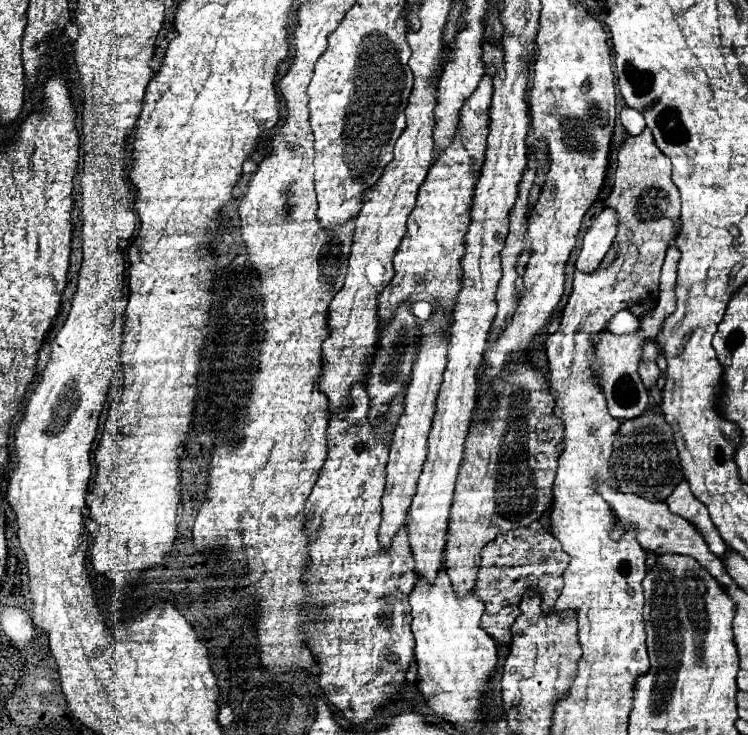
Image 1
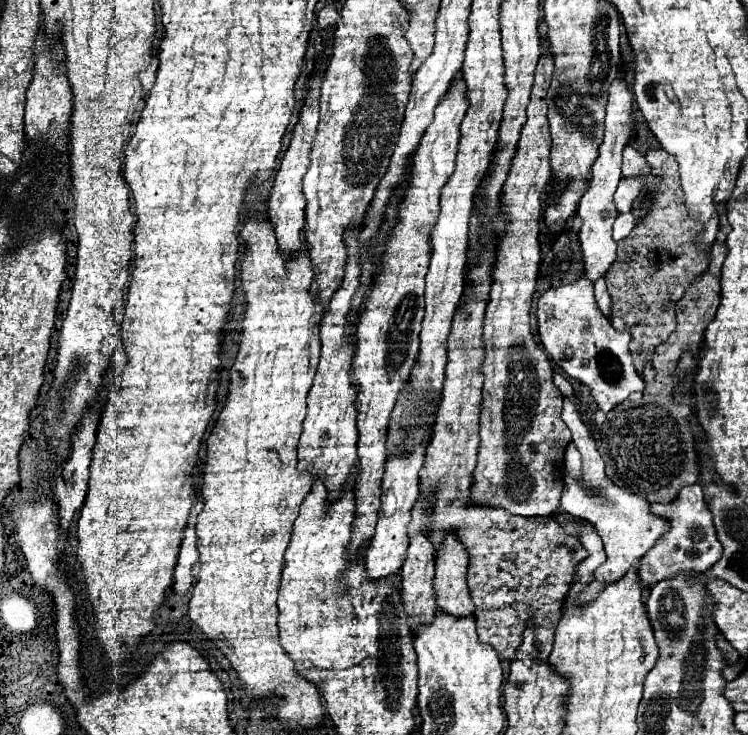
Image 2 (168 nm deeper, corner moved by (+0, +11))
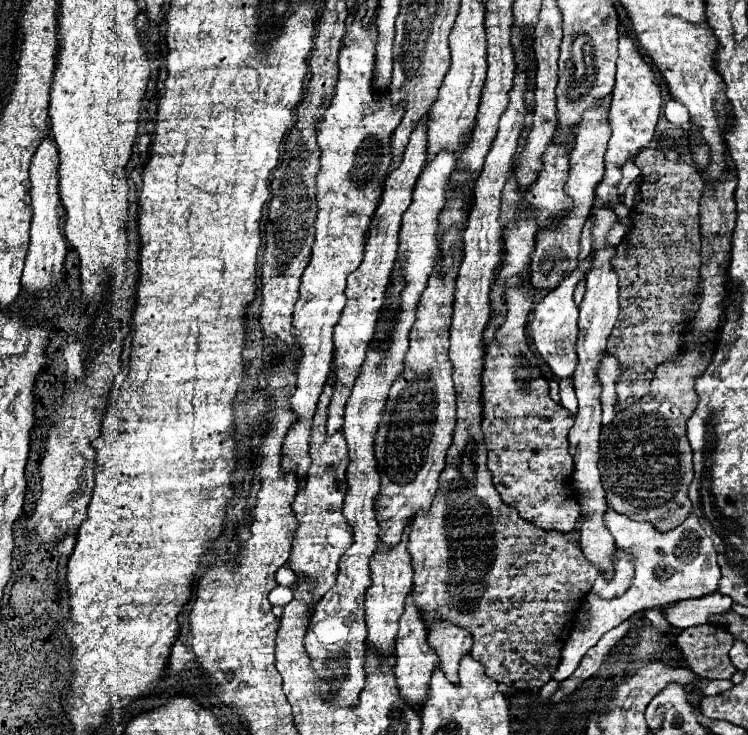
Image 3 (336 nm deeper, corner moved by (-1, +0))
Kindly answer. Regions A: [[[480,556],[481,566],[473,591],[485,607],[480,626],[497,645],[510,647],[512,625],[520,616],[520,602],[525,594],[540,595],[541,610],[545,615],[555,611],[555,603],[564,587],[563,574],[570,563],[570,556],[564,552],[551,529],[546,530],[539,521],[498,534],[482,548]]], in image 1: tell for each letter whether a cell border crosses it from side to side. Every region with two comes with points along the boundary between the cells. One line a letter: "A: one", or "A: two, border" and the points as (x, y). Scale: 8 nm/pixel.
A: one

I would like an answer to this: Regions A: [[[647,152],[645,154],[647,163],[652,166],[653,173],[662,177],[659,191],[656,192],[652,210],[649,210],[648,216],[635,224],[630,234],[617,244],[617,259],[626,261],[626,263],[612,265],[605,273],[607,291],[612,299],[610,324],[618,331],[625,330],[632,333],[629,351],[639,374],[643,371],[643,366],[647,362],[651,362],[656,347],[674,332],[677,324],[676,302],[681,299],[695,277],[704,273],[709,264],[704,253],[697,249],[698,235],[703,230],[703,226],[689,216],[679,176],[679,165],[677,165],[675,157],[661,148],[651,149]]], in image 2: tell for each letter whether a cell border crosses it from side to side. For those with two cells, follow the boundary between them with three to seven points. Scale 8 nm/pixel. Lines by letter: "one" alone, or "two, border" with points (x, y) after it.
A: one

